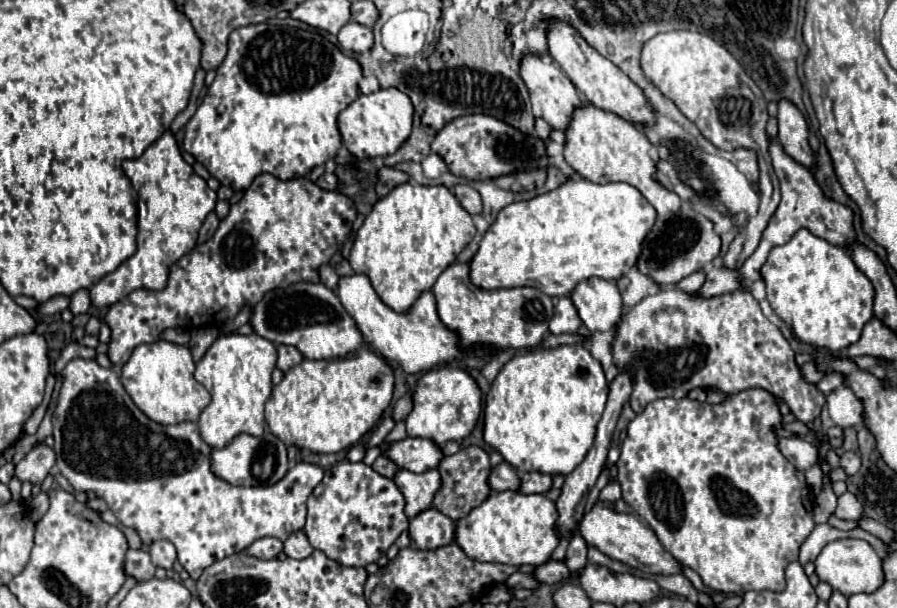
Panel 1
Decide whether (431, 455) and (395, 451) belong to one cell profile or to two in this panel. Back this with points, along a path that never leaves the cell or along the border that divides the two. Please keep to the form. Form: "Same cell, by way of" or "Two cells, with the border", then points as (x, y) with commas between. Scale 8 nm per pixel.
Same cell, by way of (414, 455), (403, 446)

